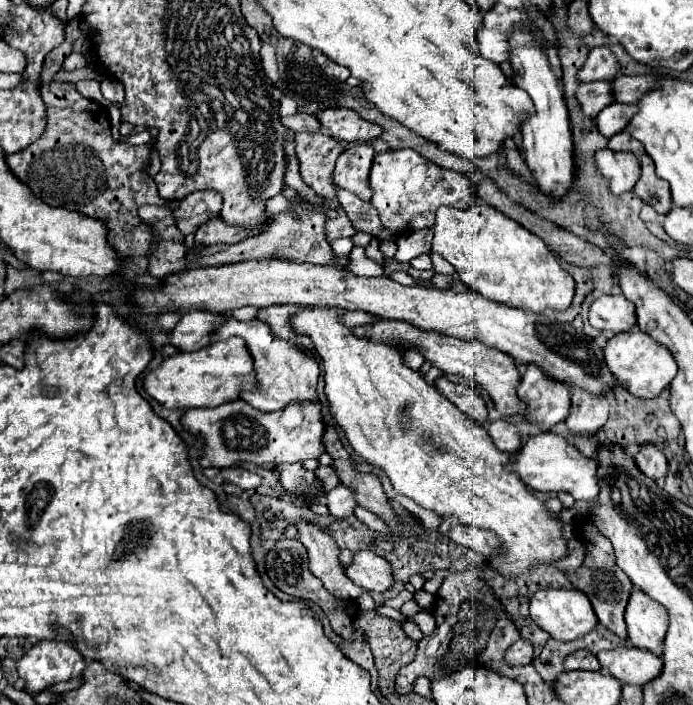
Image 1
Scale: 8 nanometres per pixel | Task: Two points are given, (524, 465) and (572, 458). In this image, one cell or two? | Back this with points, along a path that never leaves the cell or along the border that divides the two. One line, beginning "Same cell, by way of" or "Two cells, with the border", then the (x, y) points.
Same cell, by way of (549, 468)

